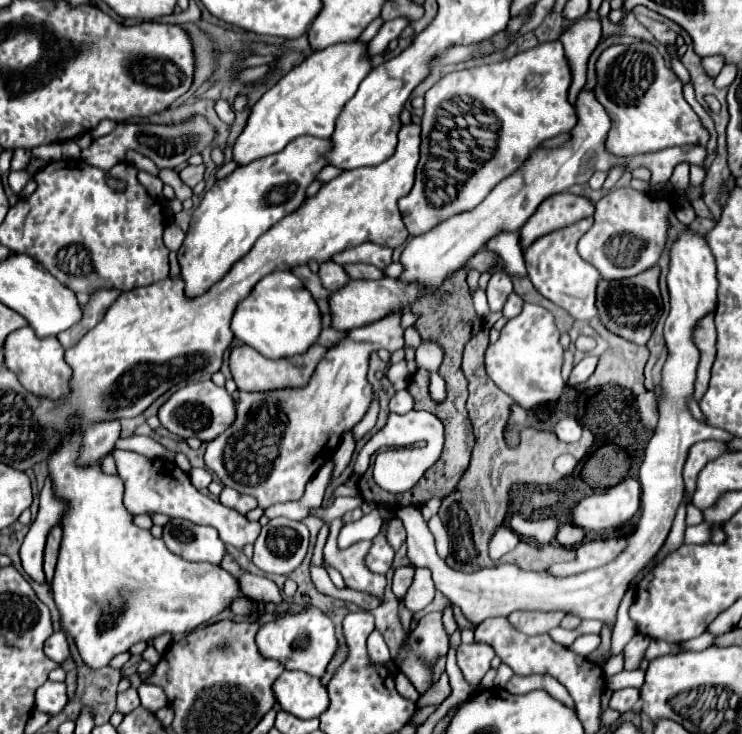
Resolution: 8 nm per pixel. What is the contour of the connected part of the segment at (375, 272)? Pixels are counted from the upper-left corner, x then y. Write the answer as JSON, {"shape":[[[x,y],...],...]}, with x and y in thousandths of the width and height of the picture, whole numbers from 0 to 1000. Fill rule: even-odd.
{"shape":[[[472,358],[472,361],[464,361],[466,372],[472,380],[515,380],[518,372],[512,366],[507,366],[504,361],[491,361],[491,358]]]}

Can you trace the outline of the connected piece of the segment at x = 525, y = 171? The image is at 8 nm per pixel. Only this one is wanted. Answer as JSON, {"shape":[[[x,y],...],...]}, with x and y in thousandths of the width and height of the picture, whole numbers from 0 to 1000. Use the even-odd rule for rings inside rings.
{"shape":[[[784,121],[779,127],[774,146],[776,146],[779,168],[768,178],[768,192],[763,198],[747,200],[747,203],[717,206],[717,211],[706,219],[706,225],[693,238],[685,238],[679,247],[674,247],[644,282],[639,282],[636,287],[625,287],[620,293],[612,293],[601,298],[598,304],[590,304],[588,309],[582,309],[577,317],[558,323],[539,347],[539,361],[544,364],[544,369],[539,372],[536,380],[542,386],[561,386],[571,394],[593,391],[596,383],[606,377],[615,366],[625,364],[631,353],[639,350],[655,334],[655,328],[660,328],[663,323],[679,315],[698,315],[733,271],[749,263],[760,263],[765,255],[776,249],[792,249],[792,244],[803,233],[803,217],[806,217],[806,233],[814,233],[814,236],[819,236],[830,225],[841,225],[841,233],[871,228],[879,236],[879,249],[898,249],[908,228],[919,219],[949,228],[951,203],[938,200],[938,198],[903,200],[887,208],[852,211],[852,214],[822,211],[814,198],[817,181],[822,178],[822,159],[817,149],[806,140],[801,124]],[[782,219],[784,219],[784,241],[782,241]]]}

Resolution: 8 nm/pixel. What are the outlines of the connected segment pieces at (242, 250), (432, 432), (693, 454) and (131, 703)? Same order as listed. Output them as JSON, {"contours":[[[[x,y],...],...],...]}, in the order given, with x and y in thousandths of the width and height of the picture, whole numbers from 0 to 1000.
{"contours":[[[[399,187],[377,208],[321,228],[310,241],[291,247],[278,260],[267,285],[259,290],[253,320],[240,339],[243,377],[248,380],[248,402],[253,407],[275,402],[275,396],[294,386],[340,339],[345,326],[367,304],[375,304],[383,293],[404,282],[412,271],[412,255],[439,225],[434,217],[439,206],[445,206],[445,189]]],[[[550,560],[544,565],[536,563],[526,563],[520,579],[504,590],[499,595],[499,601],[485,612],[480,631],[477,631],[477,644],[488,647],[496,639],[496,628],[499,623],[515,612],[515,609],[553,609],[563,601],[574,601],[593,606],[593,612],[598,608],[598,579],[593,576],[593,571],[588,571],[588,565],[577,563],[577,560]]],[[[943,601],[938,606],[933,606],[933,612],[927,614],[927,625],[925,625],[925,634],[922,634],[922,642],[919,642],[919,650],[922,650],[922,661],[925,661],[925,669],[933,674],[935,672],[935,663],[938,663],[938,650],[943,644],[943,639],[965,625],[968,620],[978,617],[978,604],[973,601]]],[[[175,936],[164,944],[159,944],[159,969],[162,971],[173,971],[178,966],[183,966],[189,960],[189,950],[186,950],[186,939],[183,936]]]]}

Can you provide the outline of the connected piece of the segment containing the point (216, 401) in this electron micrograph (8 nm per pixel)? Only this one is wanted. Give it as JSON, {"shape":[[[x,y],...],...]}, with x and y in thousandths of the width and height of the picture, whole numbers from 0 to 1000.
{"shape":[[[286,519],[253,522],[251,527],[235,533],[229,544],[213,557],[213,571],[221,584],[245,598],[264,595],[270,601],[286,601],[291,593],[296,593],[296,587],[313,579],[313,571],[318,571],[318,549],[302,527],[291,527]]]}

